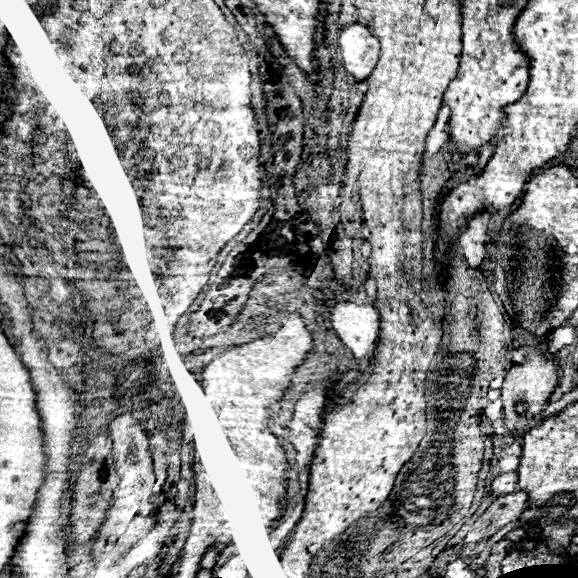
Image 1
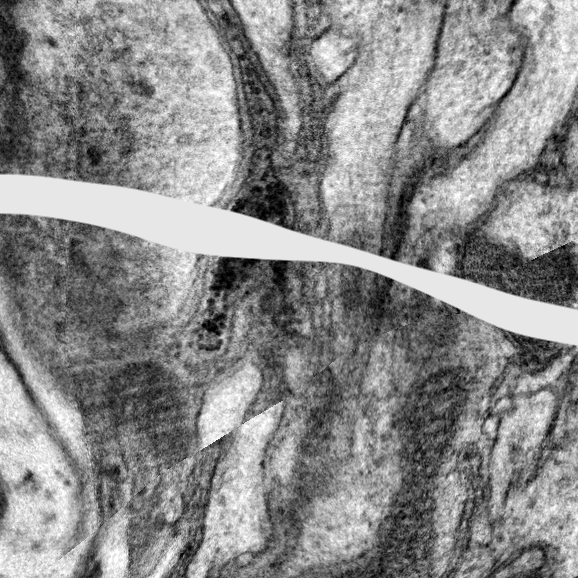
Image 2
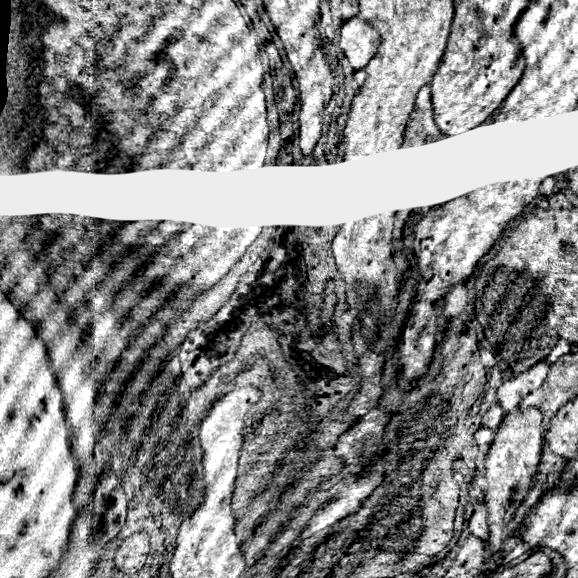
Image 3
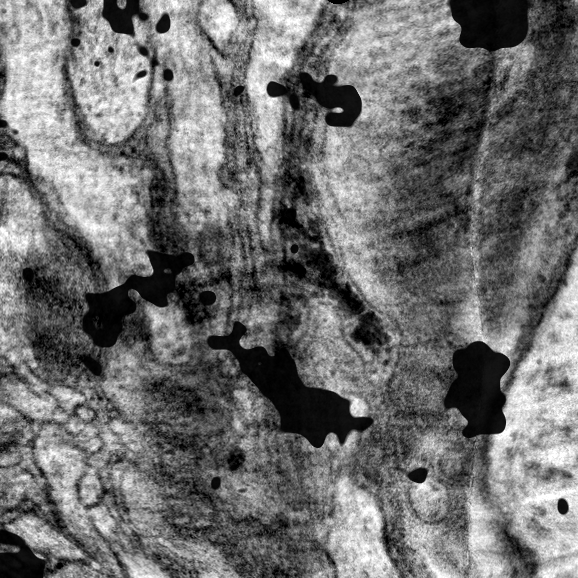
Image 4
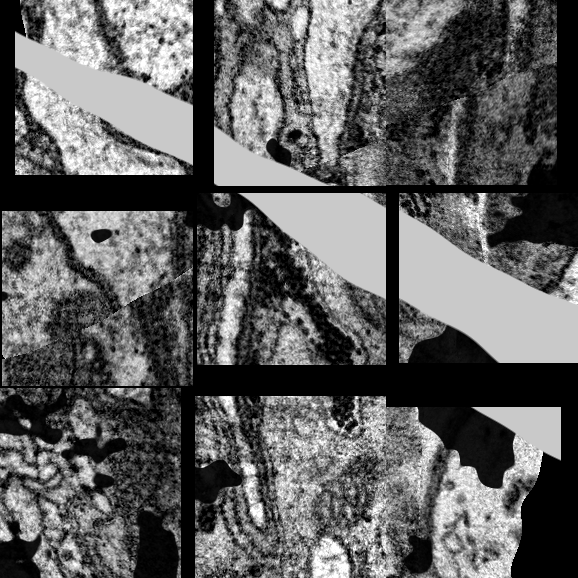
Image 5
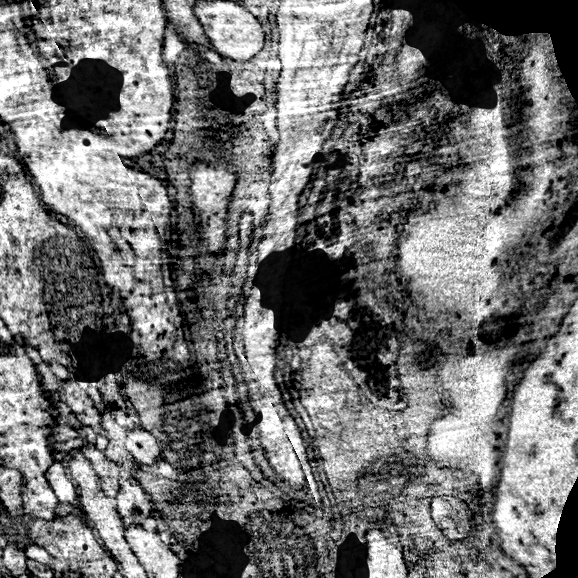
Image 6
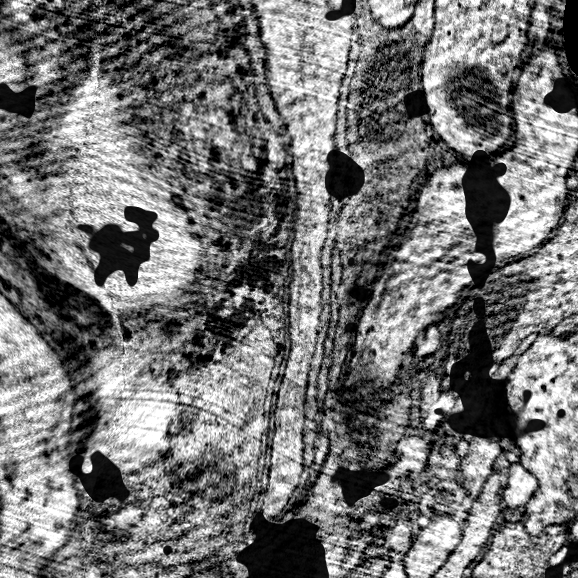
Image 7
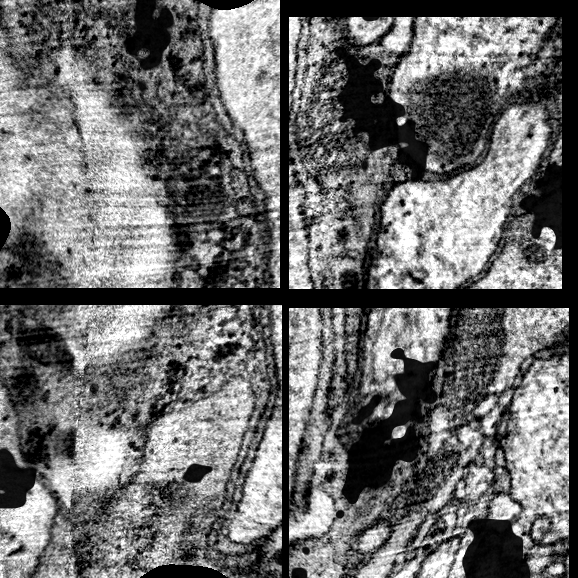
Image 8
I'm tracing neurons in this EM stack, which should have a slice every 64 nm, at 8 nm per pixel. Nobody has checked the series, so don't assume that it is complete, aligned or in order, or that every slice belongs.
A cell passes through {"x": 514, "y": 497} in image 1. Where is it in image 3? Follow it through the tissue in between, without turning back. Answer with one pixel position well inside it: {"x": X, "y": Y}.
{"x": 472, "y": 557}

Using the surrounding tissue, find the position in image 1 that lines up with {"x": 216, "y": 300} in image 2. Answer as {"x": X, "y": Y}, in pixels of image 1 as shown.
{"x": 226, "y": 290}

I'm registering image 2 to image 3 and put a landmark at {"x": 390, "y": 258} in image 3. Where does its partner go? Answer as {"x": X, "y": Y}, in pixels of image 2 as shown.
{"x": 386, "y": 200}

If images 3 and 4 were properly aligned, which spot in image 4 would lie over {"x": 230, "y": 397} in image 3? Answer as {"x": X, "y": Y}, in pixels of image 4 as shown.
{"x": 341, "y": 375}

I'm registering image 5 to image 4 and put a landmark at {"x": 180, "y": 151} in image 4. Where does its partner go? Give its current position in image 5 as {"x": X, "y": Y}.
{"x": 238, "y": 113}

